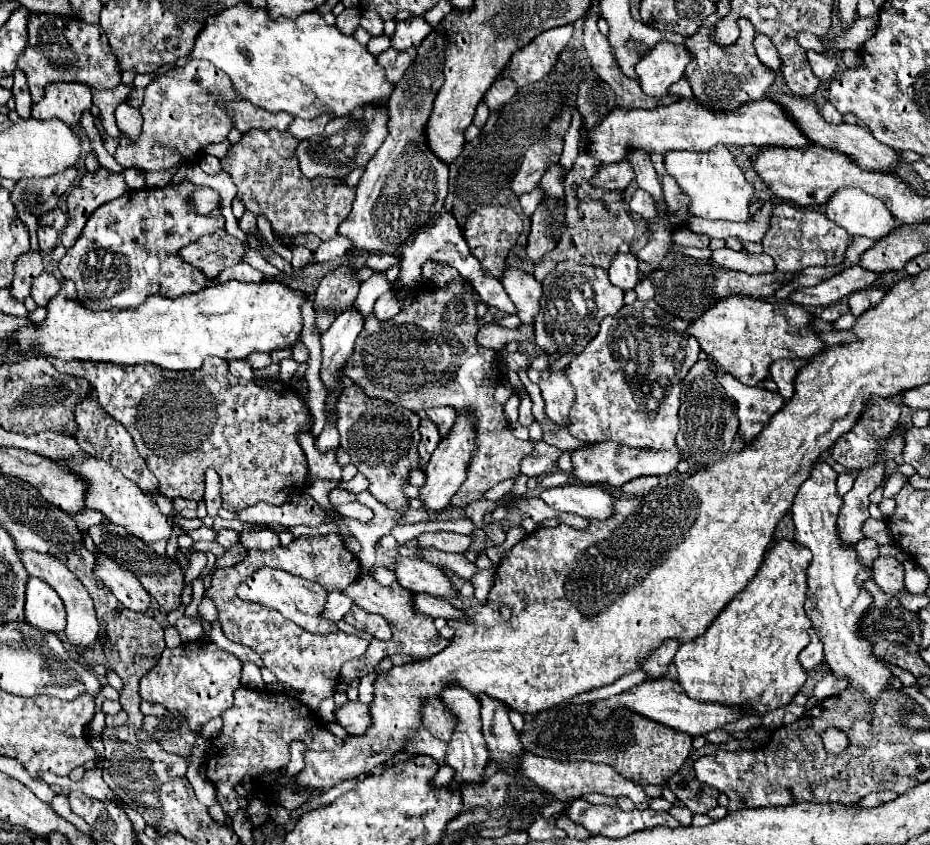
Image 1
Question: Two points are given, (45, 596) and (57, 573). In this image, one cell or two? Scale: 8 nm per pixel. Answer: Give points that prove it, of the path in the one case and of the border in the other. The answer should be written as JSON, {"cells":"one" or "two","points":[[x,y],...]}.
{"cells":"two","points":[[30,576],[38,577],[41,581],[45,581],[61,598],[62,604],[64,604],[66,609],[66,627],[62,635]]}

